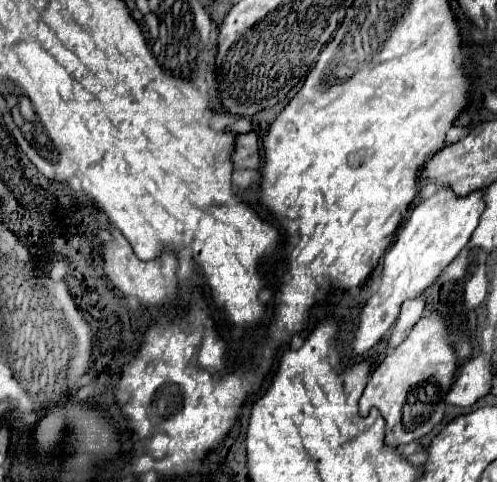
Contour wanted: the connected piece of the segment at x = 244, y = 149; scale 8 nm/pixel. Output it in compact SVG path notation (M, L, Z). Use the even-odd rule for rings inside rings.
M251 130L247 134L241 134L235 138L235 152L233 152L233 168L235 170L257 170L261 164L259 158L259 144L257 134Z

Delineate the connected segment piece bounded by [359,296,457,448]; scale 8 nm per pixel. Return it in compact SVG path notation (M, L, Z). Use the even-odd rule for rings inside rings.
M421 296L403 304L399 318L389 332L387 348L391 352L371 372L365 392L359 400L359 416L367 416L371 408L381 412L385 420L385 444L391 448L419 440L441 422L447 408L445 394L451 388L457 368L455 350L447 340L445 320L439 314L423 316L423 310L425 302Z

